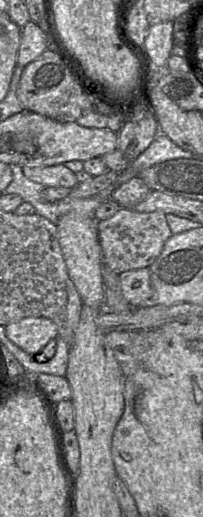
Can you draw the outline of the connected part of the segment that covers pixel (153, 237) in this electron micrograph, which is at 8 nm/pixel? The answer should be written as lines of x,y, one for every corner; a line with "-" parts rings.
120,208
111,218
97,221
102,263
115,273
149,268
160,256
164,244
173,235
166,215
160,212
141,213
132,208

